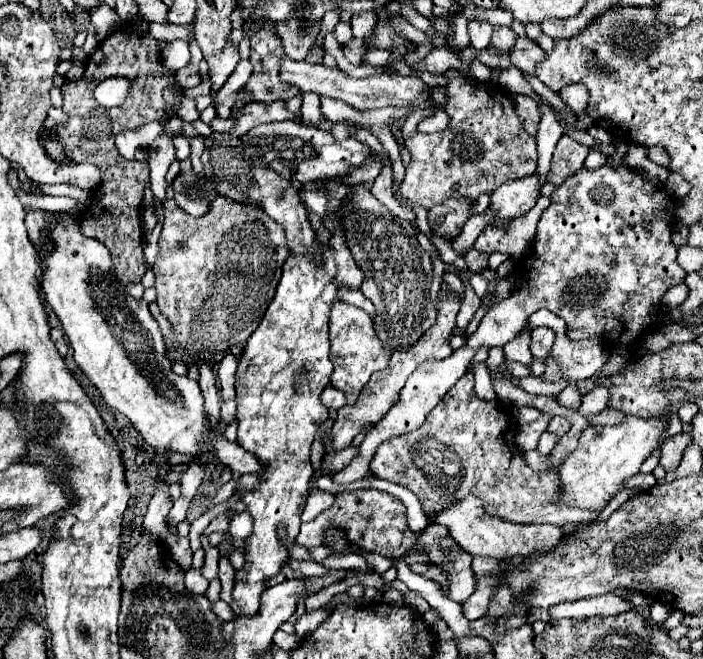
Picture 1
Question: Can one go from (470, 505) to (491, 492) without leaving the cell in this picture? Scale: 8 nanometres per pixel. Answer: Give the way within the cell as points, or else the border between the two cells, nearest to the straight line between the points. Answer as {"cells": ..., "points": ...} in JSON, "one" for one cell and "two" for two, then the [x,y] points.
{"cells":"two","points":[[443,507],[446,507],[448,503],[463,499],[472,492],[473,494],[480,495],[483,499],[484,507],[491,514],[503,518]]}

